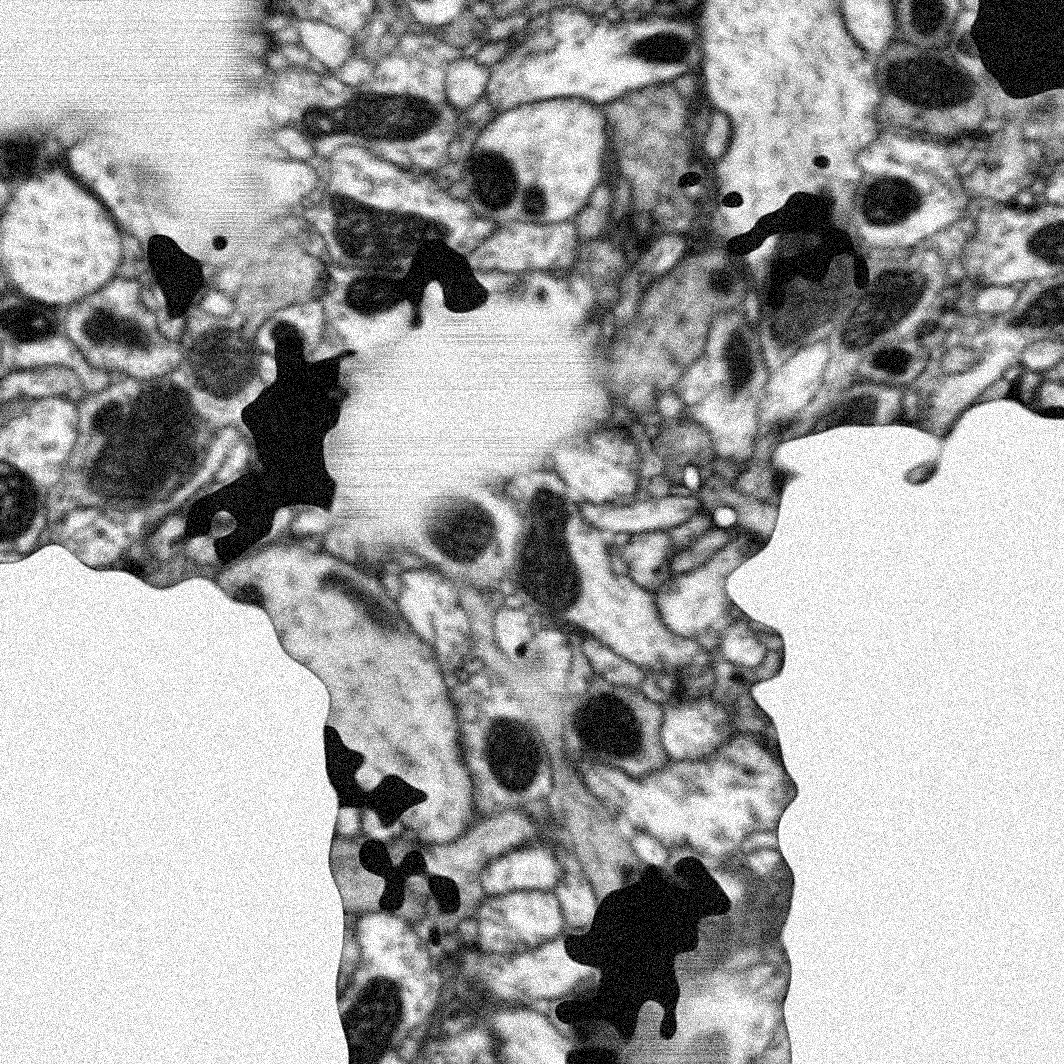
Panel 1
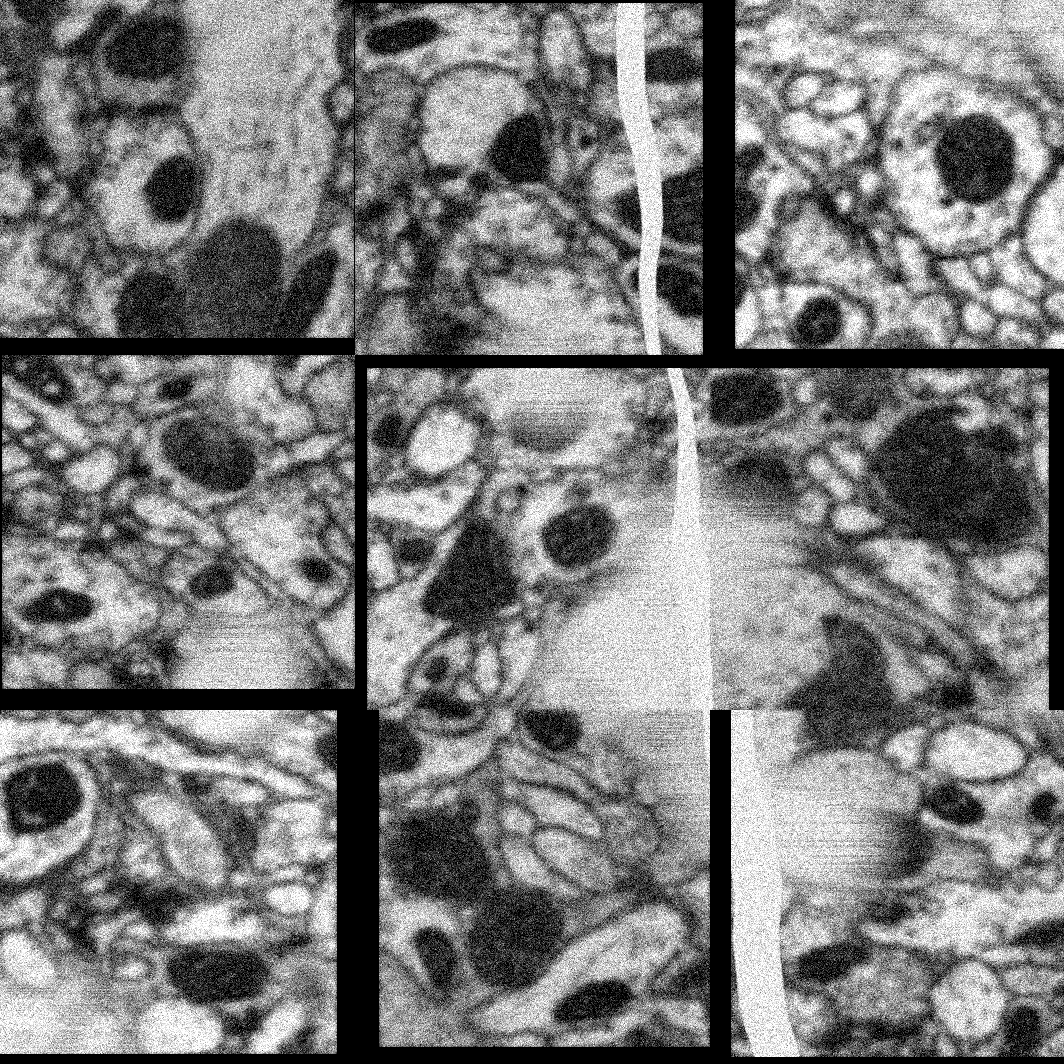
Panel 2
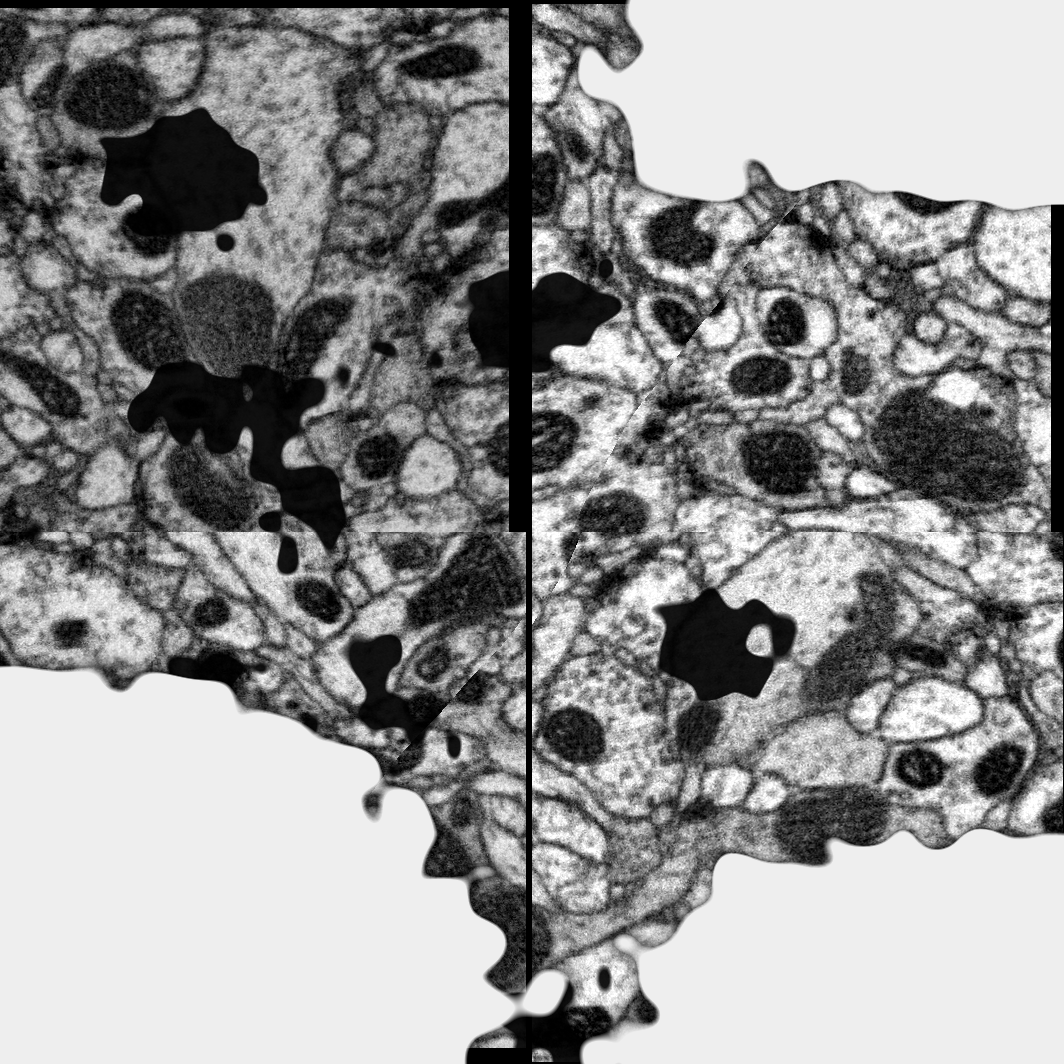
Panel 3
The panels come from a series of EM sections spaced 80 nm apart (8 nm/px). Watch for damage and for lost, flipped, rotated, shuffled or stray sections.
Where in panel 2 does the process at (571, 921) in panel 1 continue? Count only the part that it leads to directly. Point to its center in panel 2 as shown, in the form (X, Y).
(513, 817)

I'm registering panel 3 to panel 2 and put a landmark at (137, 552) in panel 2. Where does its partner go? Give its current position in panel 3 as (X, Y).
(143, 570)

